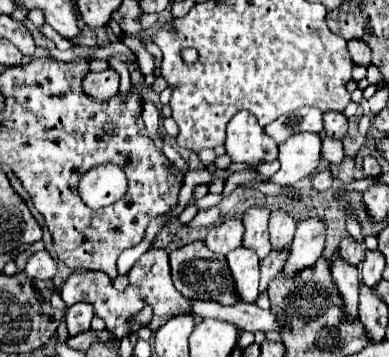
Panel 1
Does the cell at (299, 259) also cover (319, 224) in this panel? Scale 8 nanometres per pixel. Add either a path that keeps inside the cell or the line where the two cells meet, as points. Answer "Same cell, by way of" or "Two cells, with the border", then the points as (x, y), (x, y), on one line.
Same cell, by way of (307, 242)

